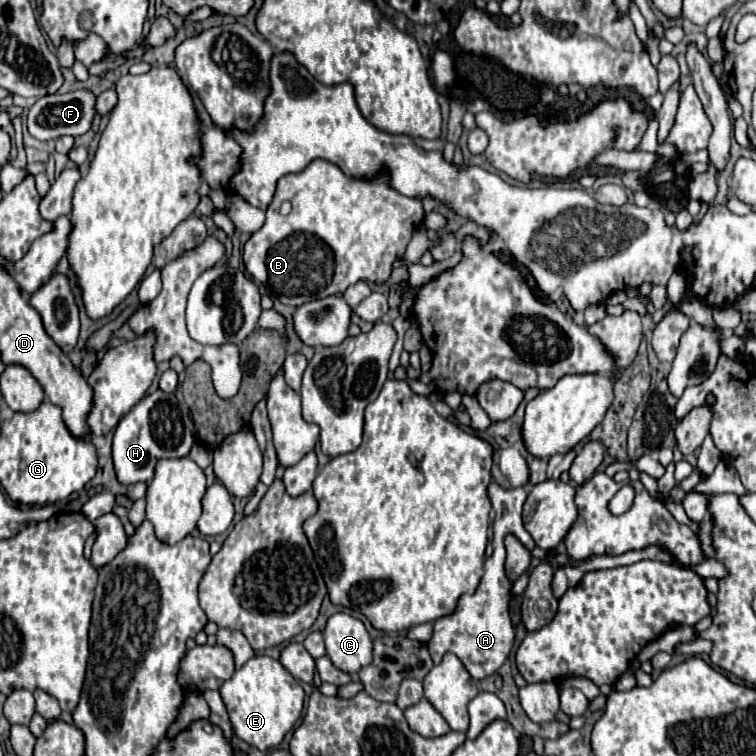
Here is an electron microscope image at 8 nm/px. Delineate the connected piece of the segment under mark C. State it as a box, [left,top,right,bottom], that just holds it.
[324,614,372,674]

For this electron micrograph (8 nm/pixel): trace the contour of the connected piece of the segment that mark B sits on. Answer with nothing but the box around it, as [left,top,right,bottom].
[244,158,422,306]

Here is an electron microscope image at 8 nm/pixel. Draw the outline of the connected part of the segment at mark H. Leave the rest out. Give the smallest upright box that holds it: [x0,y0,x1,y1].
[112,390,192,486]

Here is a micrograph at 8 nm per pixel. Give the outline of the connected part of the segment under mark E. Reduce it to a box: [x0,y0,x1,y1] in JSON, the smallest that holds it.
[220,656,304,750]

